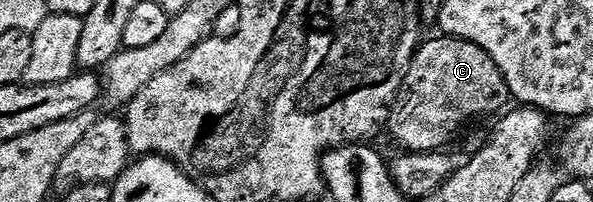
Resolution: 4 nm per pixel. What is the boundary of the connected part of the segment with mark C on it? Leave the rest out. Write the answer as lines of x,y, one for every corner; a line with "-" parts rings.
427,38
419,46
390,109
388,131
410,153
441,152
462,127
485,115
497,116
512,99
496,61
480,45
467,39
437,38

